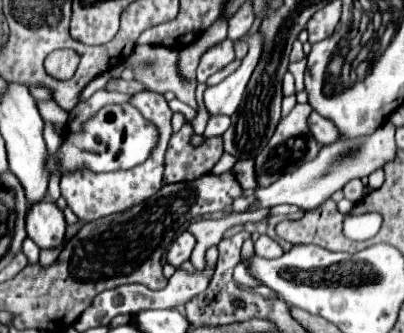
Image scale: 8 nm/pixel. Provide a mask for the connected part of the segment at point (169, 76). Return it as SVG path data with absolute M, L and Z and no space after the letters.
M136 46L134 54L128 60L136 66L140 62L152 60L148 68L138 66L134 70L134 78L154 92L164 94L172 90L182 102L190 104L192 108L198 106L194 98L196 80L186 80L182 74L178 74L178 50L166 46Z

